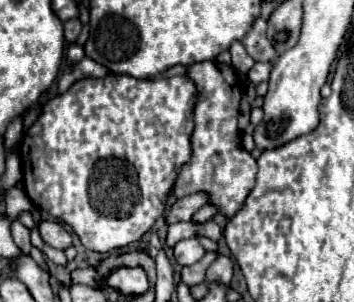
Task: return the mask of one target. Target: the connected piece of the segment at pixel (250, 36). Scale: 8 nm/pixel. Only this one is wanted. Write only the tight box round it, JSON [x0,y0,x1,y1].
[242,19,278,63]

